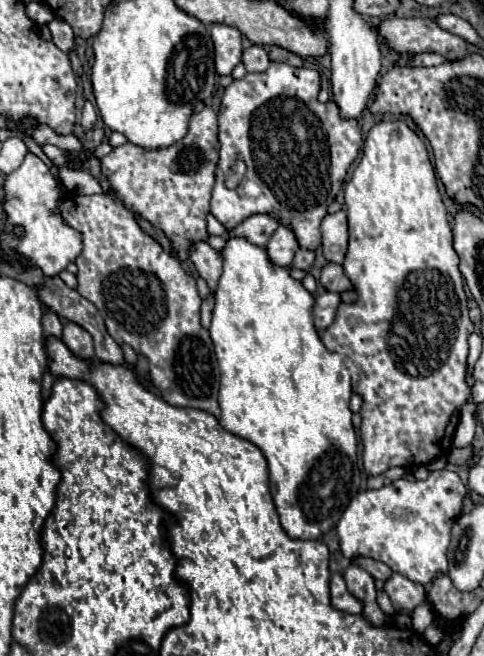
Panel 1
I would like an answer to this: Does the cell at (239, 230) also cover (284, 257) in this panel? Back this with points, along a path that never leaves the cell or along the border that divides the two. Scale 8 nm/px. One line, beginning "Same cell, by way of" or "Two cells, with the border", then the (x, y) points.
Two cells, with the border (265, 247), (268, 244), (270, 237), (274, 234), (274, 231), (278, 229), (279, 225)

